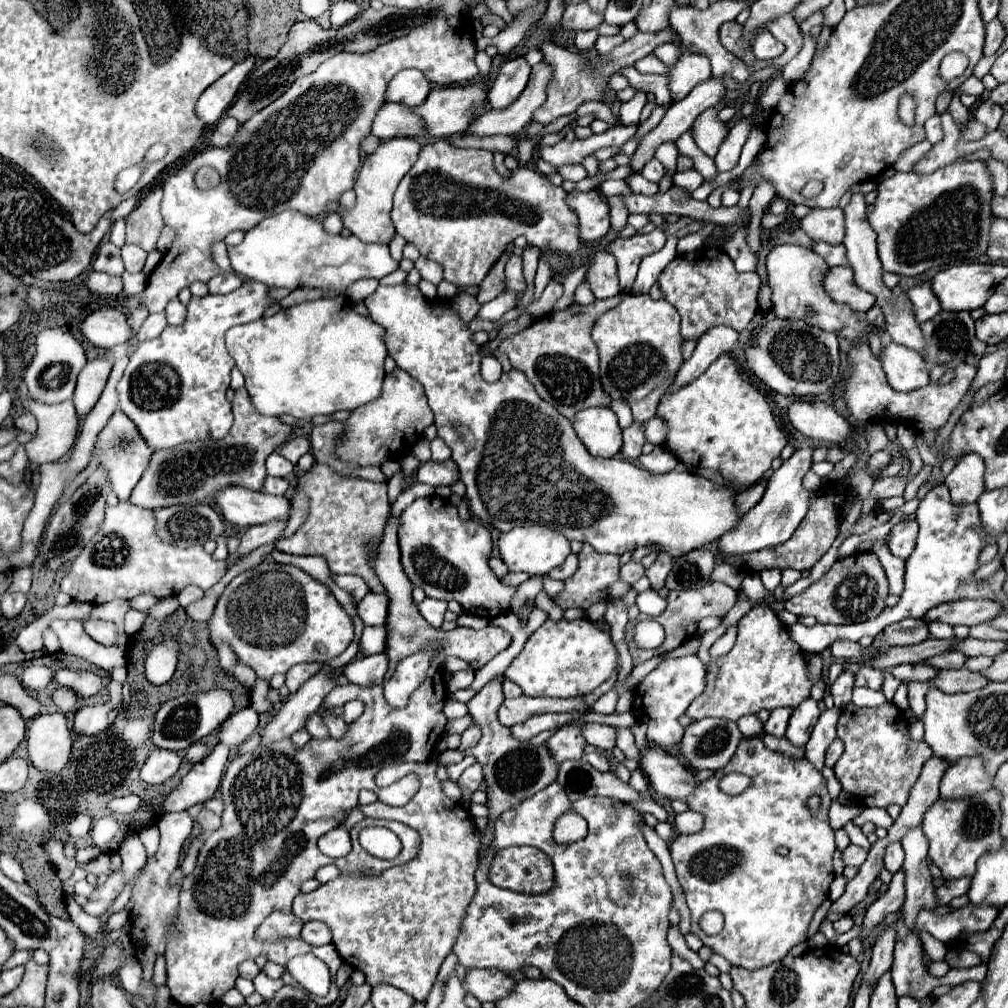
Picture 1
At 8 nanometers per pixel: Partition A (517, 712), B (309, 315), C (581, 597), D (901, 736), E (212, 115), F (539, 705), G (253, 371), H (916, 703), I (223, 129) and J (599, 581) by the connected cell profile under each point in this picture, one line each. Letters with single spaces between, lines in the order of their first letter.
A F
B G
C J
D
E
H
I

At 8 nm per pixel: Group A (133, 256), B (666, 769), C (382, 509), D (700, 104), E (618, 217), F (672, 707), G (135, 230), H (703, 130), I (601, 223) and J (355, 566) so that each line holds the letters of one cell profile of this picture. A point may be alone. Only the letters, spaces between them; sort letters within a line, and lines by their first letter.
A
B
C J
D
E
F
G
H
I

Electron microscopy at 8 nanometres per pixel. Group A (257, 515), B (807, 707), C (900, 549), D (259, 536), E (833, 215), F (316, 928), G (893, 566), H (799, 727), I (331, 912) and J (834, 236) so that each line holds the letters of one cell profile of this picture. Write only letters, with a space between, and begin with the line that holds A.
A
B H
C
D
E J
F
G
I

